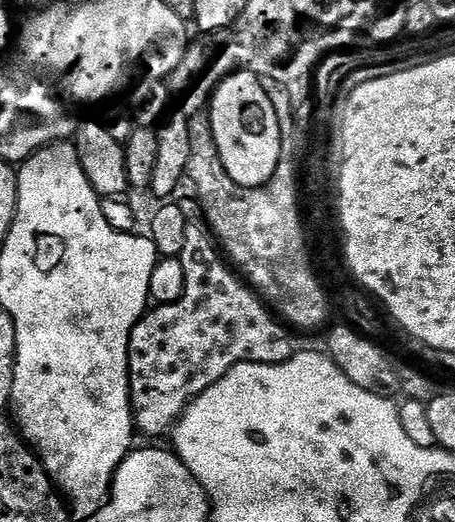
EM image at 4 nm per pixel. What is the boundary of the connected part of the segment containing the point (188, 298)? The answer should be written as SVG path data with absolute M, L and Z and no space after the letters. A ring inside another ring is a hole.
M190 224L187 228L187 241L183 244L180 257L185 277L183 296L166 306L154 305L137 321L129 337L129 403L133 409L133 425L140 433L142 430L153 438L160 434L168 435L185 415L185 409L193 403L194 398L223 380L223 376L227 376L233 366L241 362L283 364L295 353L293 342L289 339L290 331L270 313L266 303L230 269L206 227L201 226Z

